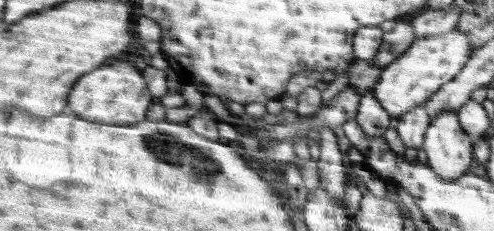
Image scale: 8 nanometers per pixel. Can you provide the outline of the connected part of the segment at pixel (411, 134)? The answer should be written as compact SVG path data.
M424 104L403 114L402 117L395 121L394 127L406 148L420 149L431 121Z

